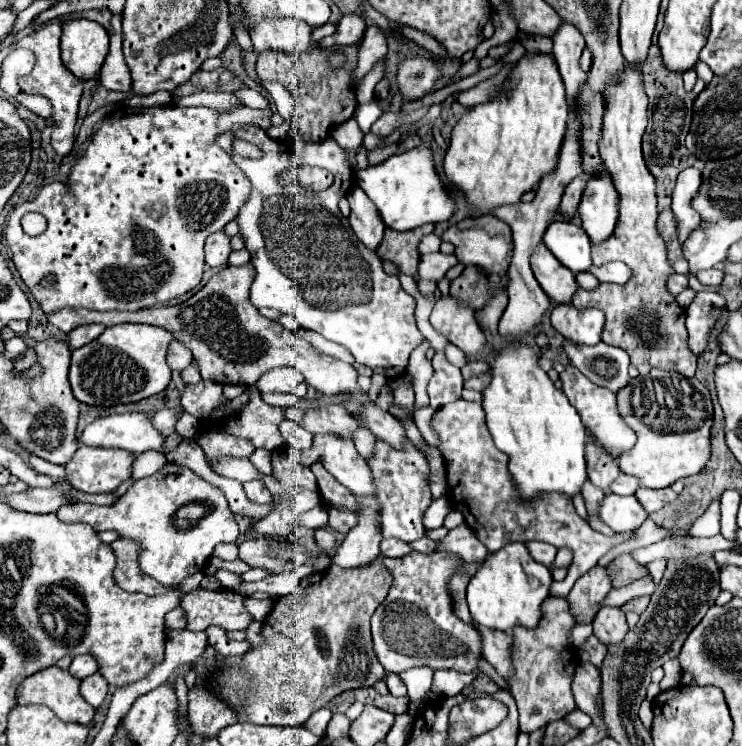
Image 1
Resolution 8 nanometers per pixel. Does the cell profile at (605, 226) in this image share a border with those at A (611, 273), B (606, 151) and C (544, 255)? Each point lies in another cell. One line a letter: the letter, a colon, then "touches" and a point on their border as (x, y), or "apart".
A: apart
B: touches (617, 209)
C: apart

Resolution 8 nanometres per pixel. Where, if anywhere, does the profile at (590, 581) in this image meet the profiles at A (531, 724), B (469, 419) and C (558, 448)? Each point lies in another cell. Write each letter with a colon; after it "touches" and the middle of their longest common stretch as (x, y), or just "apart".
A: touches (571, 609)
B: touches (579, 578)
C: apart

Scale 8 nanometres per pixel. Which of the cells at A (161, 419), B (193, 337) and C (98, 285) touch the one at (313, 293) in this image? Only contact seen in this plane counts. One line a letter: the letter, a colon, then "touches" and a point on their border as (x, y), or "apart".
A: apart
B: touches (250, 286)
C: touches (235, 129)

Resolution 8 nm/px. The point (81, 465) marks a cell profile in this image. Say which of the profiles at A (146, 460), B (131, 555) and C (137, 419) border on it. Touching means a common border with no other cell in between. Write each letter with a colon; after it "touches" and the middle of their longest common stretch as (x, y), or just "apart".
A: touches (131, 467)
B: apart
C: touches (109, 447)

